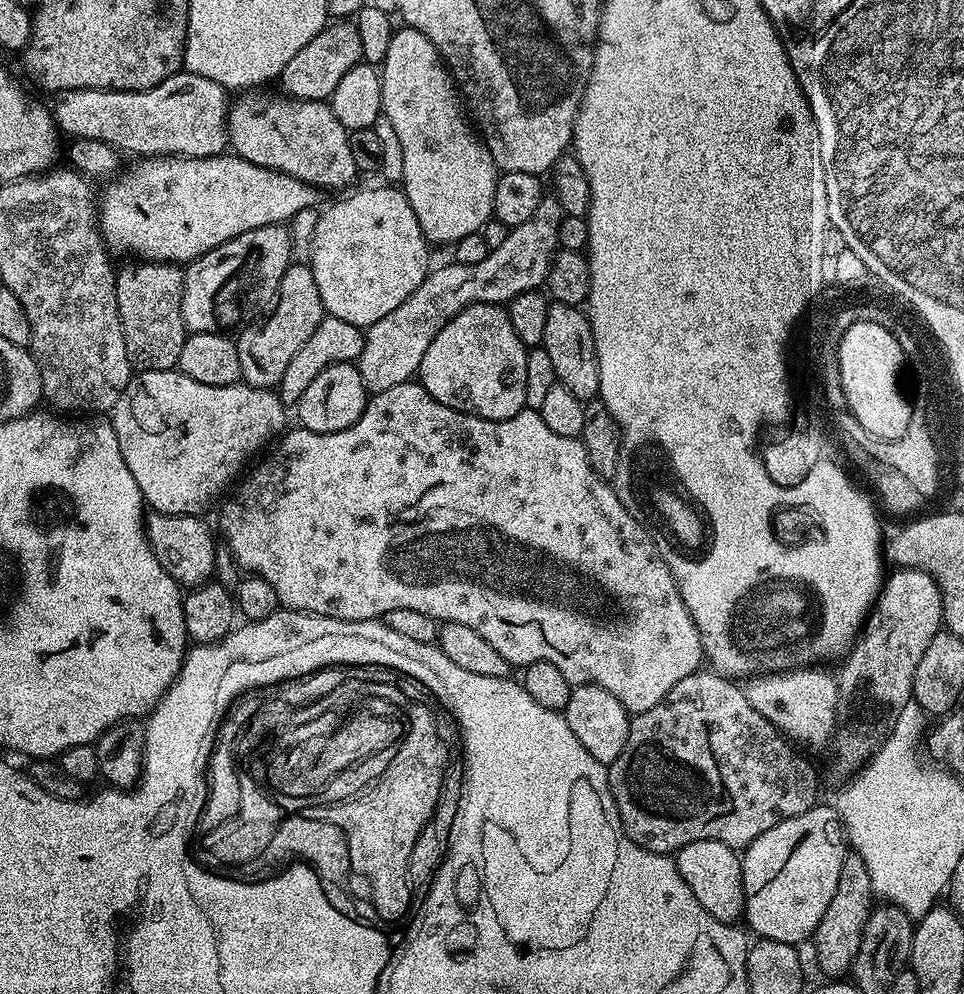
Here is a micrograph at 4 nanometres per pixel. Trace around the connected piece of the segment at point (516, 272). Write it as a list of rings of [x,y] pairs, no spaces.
[[[545,195],[538,210],[522,226],[511,229],[502,246],[489,250],[482,262],[458,264],[449,262],[445,268],[433,267],[427,278],[410,294],[398,310],[378,318],[364,332],[364,345],[358,361],[362,382],[371,393],[409,383],[419,373],[420,363],[430,350],[430,342],[464,308],[471,304],[507,305],[518,294],[535,292],[545,287],[548,268],[558,251],[558,229],[562,211],[556,197]]]

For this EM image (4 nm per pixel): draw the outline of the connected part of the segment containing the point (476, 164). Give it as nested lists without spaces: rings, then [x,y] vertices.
[[[397,27],[379,75],[382,116],[394,126],[398,146],[402,146],[404,197],[418,218],[418,226],[422,226],[425,240],[455,246],[466,234],[480,232],[493,219],[498,175],[494,158],[470,123],[452,73],[426,34]]]

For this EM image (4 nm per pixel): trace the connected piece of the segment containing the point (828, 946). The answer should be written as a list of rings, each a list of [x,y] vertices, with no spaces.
[[[849,851],[842,862],[842,874],[838,874],[838,886],[834,889],[834,898],[830,898],[830,906],[826,906],[826,914],[822,914],[822,922],[818,922],[814,943],[816,943],[816,960],[825,972],[825,977],[840,978],[851,969],[854,958],[858,954],[858,946],[862,938],[862,930],[866,926],[868,916],[874,907],[874,893],[869,871],[862,858],[855,851]]]

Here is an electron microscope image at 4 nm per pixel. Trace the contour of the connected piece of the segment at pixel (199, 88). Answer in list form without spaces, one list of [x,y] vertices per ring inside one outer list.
[[[179,71],[170,78],[158,82],[158,86],[141,92],[115,92],[109,88],[79,88],[73,92],[61,92],[55,97],[54,119],[57,129],[68,138],[97,140],[111,144],[121,153],[133,152],[133,157],[189,156],[210,158],[221,155],[229,147],[228,110],[229,93],[218,82],[202,78],[193,72]]]

